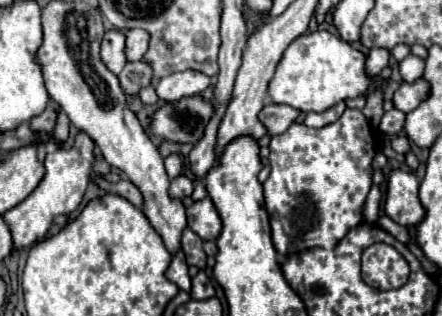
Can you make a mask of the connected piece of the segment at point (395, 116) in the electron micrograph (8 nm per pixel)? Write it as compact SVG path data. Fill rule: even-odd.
M392 108L392 110L384 112L382 122L380 122L380 130L382 130L384 134L396 136L402 128L404 128L404 112L400 112L398 108Z

